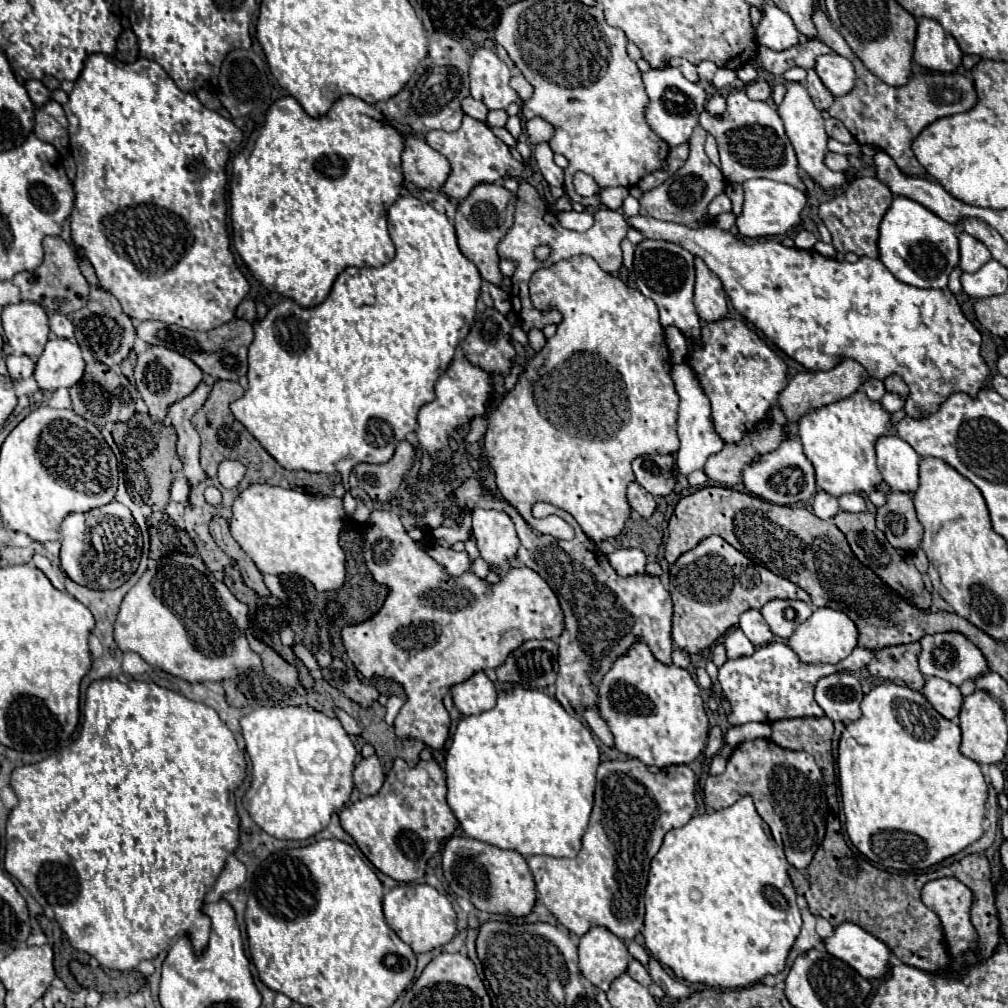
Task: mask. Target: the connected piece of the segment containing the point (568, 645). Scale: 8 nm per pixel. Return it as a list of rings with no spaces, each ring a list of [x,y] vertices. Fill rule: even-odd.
[[[477,479],[465,481],[459,487],[457,497],[453,495],[451,499],[461,511],[473,511],[477,507],[505,511],[513,519],[517,537],[521,541],[517,559],[529,569],[537,571],[549,583],[555,595],[561,599],[565,627],[557,643],[559,645],[559,673],[555,681],[557,685],[555,699],[565,709],[583,711],[589,707],[597,707],[599,705],[597,689],[599,689],[599,681],[603,679],[603,673],[607,673],[607,669],[611,669],[611,665],[619,657],[623,657],[623,653],[627,653],[631,645],[639,641],[643,641],[651,649],[657,661],[661,661],[663,665],[671,665],[673,603],[671,603],[669,591],[663,587],[659,577],[647,575],[647,573],[635,575],[635,577],[619,577],[609,565],[607,557],[581,531],[577,521],[569,513],[561,511],[559,507],[553,507],[551,503],[537,503],[533,507],[533,513],[561,515],[569,525],[575,527],[573,541],[559,541],[549,535],[537,537],[533,529],[525,523],[525,519],[519,515],[517,509],[513,509],[507,501],[493,499]],[[597,557],[603,557],[603,565],[599,563]]]

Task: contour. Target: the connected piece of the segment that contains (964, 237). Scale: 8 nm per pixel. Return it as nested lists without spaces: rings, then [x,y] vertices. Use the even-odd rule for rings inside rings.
[[[959,233],[959,245],[961,245],[961,263],[959,267],[965,273],[975,273],[977,269],[981,269],[989,259],[991,253],[987,251],[987,247],[977,241],[975,237],[971,237],[969,233]]]

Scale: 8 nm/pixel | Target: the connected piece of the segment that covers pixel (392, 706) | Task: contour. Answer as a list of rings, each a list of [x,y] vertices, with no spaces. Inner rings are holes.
[[[391,697],[391,699],[387,701],[387,705],[385,705],[385,709],[387,709],[387,715],[385,715],[385,721],[387,721],[389,725],[393,725],[393,721],[395,721],[397,713],[399,713],[401,705],[403,705],[403,701],[401,701],[399,697]]]

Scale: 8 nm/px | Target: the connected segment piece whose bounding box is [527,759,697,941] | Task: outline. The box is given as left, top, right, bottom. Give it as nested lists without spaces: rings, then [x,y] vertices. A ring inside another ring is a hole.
[[[639,759],[627,761],[605,761],[597,769],[595,805],[589,825],[581,839],[581,851],[573,859],[557,859],[535,855],[527,859],[527,865],[535,877],[536,899],[557,917],[557,921],[573,931],[575,935],[585,935],[589,927],[603,925],[623,941],[631,941],[643,927],[643,893],[647,885],[649,863],[659,851],[663,837],[669,829],[685,825],[697,811],[693,797],[695,773],[687,765],[671,765],[659,773],[651,773]]]

